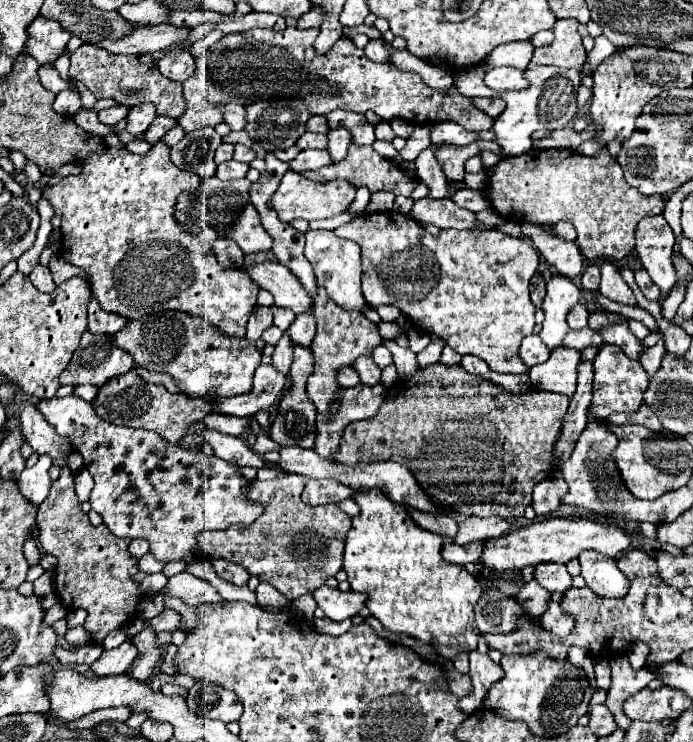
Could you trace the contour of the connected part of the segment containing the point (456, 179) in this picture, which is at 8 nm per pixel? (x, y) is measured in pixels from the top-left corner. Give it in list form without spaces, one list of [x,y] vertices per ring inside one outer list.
[[[474,141],[472,145],[466,147],[456,147],[456,145],[440,145],[438,147],[438,161],[442,163],[442,169],[448,177],[448,197],[452,197],[458,187],[452,183],[462,183],[464,181],[464,163],[474,157],[480,155],[482,151],[491,151],[500,157],[504,157],[500,146],[492,141]]]

